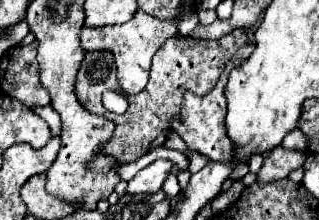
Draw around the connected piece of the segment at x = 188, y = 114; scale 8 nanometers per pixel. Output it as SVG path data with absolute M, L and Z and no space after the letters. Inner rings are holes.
M247 42L245 46L241 46L233 58L225 64L225 70L221 74L221 78L217 80L215 88L205 94L205 96L197 96L193 92L185 92L183 96L183 106L181 106L181 112L173 116L171 120L171 128L177 132L183 142L187 144L189 150L193 152L199 152L203 156L207 156L209 160L215 160L215 162L229 162L231 156L233 156L233 142L229 140L227 132L225 132L225 114L227 114L227 100L223 96L223 90L225 90L225 84L227 84L227 74L229 70L233 70L237 64L241 64L241 60L249 58L249 54L253 52L253 44Z

